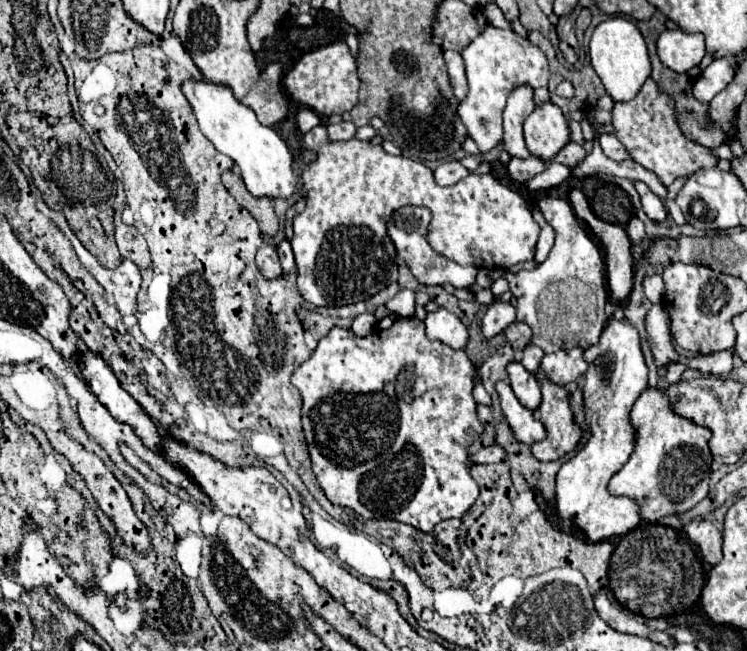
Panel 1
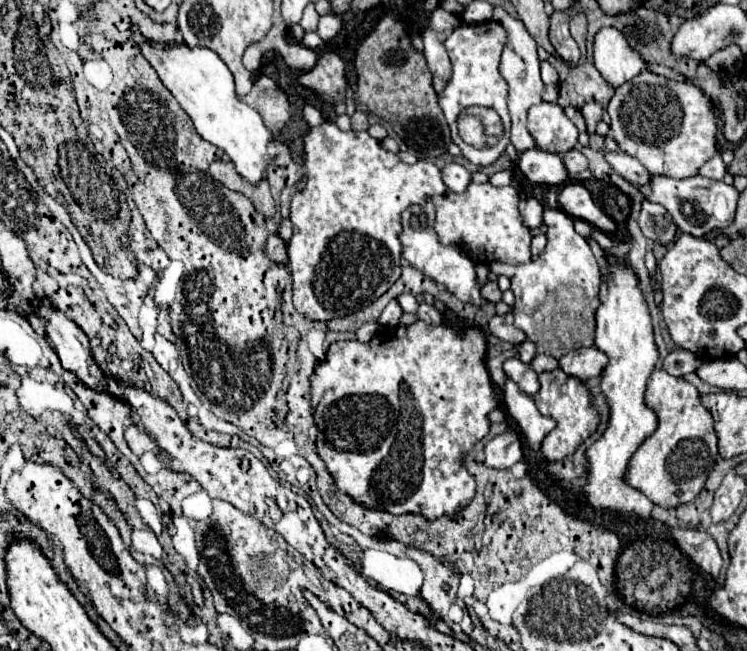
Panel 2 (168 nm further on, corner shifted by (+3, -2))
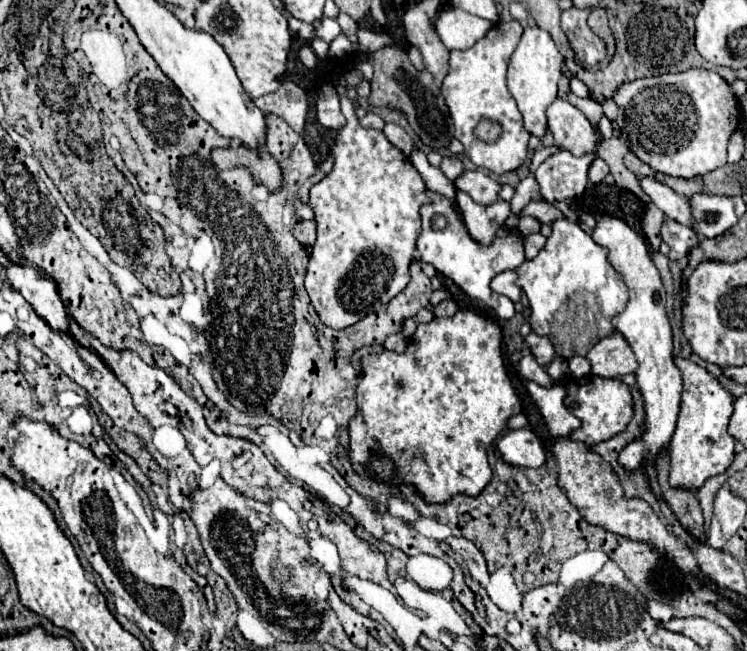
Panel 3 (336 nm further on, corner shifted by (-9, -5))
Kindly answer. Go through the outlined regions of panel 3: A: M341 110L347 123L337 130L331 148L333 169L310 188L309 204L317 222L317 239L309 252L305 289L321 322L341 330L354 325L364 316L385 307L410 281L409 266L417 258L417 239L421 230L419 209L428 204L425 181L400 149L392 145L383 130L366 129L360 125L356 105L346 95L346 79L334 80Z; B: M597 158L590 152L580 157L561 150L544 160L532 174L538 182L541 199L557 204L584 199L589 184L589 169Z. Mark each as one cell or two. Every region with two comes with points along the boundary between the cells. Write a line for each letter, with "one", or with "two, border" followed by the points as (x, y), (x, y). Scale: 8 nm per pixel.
A: one
B: one

